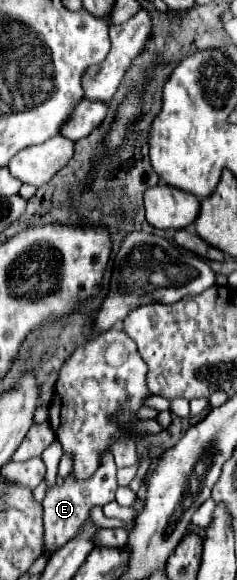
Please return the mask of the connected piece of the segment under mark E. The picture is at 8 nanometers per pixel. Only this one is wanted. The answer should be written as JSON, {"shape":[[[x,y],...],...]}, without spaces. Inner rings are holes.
{"shape":[[[105,455],[101,467],[97,469],[97,473],[87,479],[87,481],[75,481],[71,475],[65,477],[65,483],[59,487],[51,487],[47,489],[47,495],[43,499],[43,554],[48,552],[54,553],[60,549],[67,541],[72,539],[81,527],[83,521],[89,519],[89,507],[93,505],[105,505],[109,501],[115,499],[115,489],[117,489],[117,481],[115,481],[115,463],[113,463],[113,455]]]}

